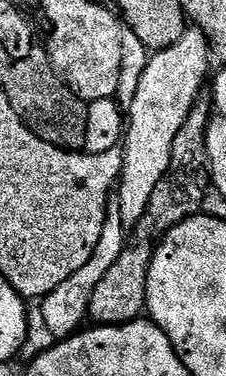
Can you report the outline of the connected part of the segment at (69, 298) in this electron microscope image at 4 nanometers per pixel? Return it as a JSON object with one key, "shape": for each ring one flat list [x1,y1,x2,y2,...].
{"shape":[[110,204,107,208,106,224,103,225,98,245,94,248,94,253,90,256,90,260,75,273,74,278,66,280,65,283,60,284,54,292,44,298,45,321,47,321,47,325,50,330,52,330,52,334,58,340,68,338,83,327,83,324,88,318,90,297,93,296,94,289,98,286,98,282,106,276,107,269,114,264,115,260,118,260,121,252,124,251,127,245,127,239,126,227,122,220,120,207,115,204]]}

